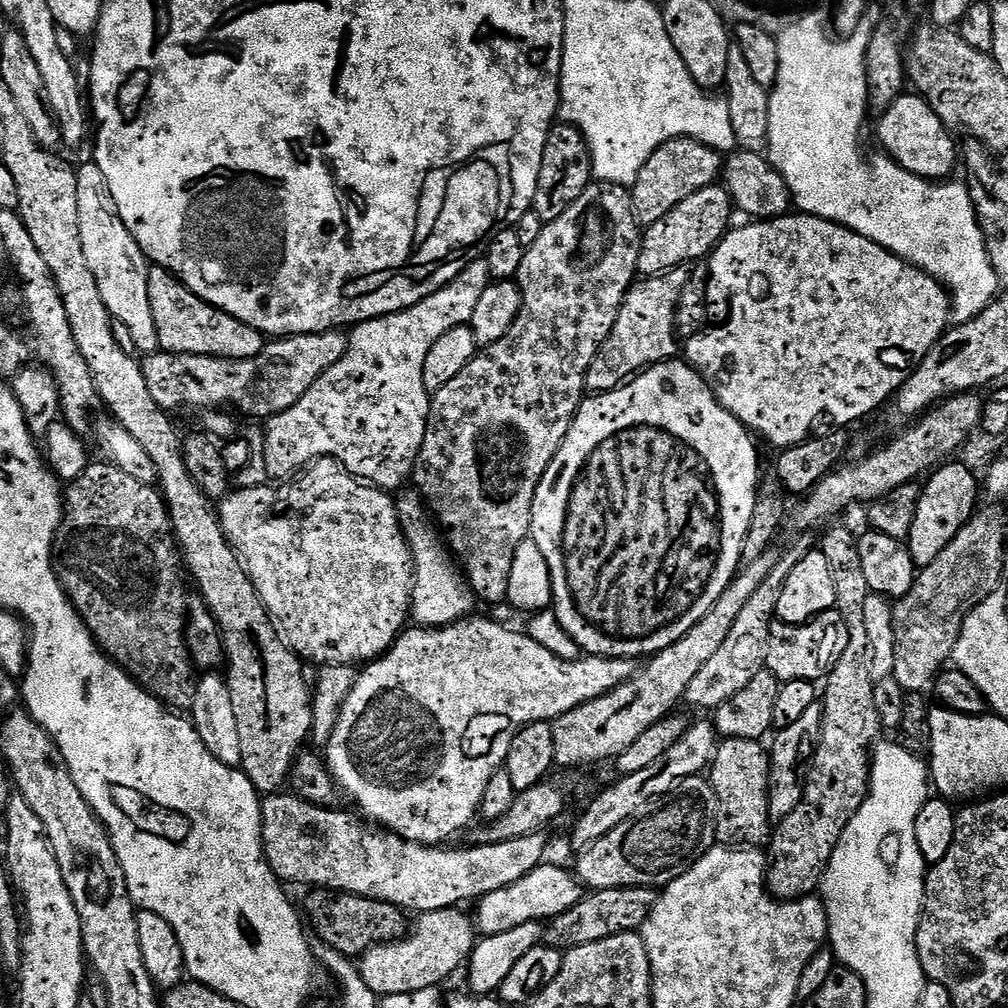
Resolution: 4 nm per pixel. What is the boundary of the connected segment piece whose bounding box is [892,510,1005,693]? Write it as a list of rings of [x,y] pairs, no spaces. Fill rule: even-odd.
[[[977,511],[962,530],[930,562],[930,566],[919,569],[916,573],[916,581],[911,590],[899,597],[894,604],[894,638],[896,639],[896,665],[892,671],[893,677],[906,693],[927,693],[935,685],[936,677],[942,669],[952,660],[952,652],[956,649],[958,638],[962,634],[964,619],[969,612],[979,606],[983,600],[994,590],[998,590],[1004,576],[1004,524],[992,512]]]

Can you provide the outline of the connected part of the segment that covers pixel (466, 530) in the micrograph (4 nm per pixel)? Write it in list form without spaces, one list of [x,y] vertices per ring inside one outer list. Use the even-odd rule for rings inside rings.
[[[603,182],[589,184],[582,198],[578,198],[578,202],[574,202],[574,206],[570,206],[570,210],[562,214],[562,218],[547,221],[538,234],[538,239],[534,241],[534,246],[524,249],[521,268],[515,277],[519,283],[523,300],[520,317],[512,323],[505,336],[498,338],[498,342],[494,342],[489,348],[479,349],[466,368],[431,397],[432,409],[428,411],[426,438],[420,447],[410,480],[415,491],[419,492],[425,504],[428,505],[428,511],[432,513],[452,555],[456,557],[464,575],[467,576],[468,585],[471,586],[477,601],[484,603],[485,600],[486,603],[492,604],[491,606],[500,606],[507,601],[510,590],[510,569],[514,566],[514,553],[518,550],[518,546],[522,546],[524,540],[529,539],[532,530],[534,494],[554,454],[558,454],[570,430],[572,420],[576,416],[576,411],[579,410],[585,399],[584,383],[590,366],[600,353],[600,348],[606,342],[610,330],[614,330],[614,322],[620,320],[618,310],[624,307],[626,294],[632,290],[633,283],[638,276],[636,267],[638,266],[641,239],[642,229],[640,223],[634,218],[631,191],[622,184]]]

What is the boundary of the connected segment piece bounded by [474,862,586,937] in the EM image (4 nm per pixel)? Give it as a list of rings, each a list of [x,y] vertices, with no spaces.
[[[543,862],[513,885],[480,898],[475,905],[474,923],[481,937],[506,934],[506,930],[514,930],[514,926],[526,926],[526,922],[551,922],[558,914],[566,914],[566,910],[570,910],[570,906],[577,904],[585,894],[586,889],[576,879],[575,871],[568,869],[567,872],[556,864]]]

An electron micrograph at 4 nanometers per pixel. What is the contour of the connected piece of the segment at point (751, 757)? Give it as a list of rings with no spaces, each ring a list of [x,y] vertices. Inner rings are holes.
[[[734,738],[717,747],[710,765],[716,795],[716,839],[724,846],[764,846],[770,840],[770,752],[761,741]],[[764,747],[764,748],[763,748]]]

